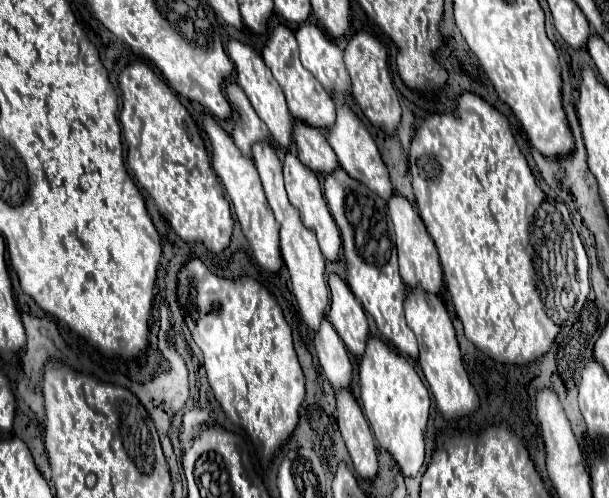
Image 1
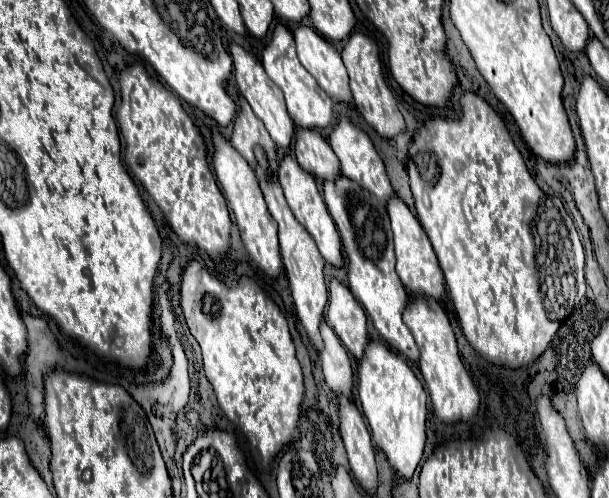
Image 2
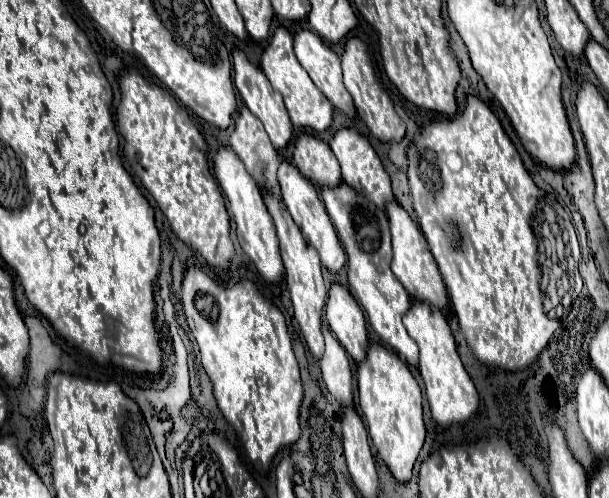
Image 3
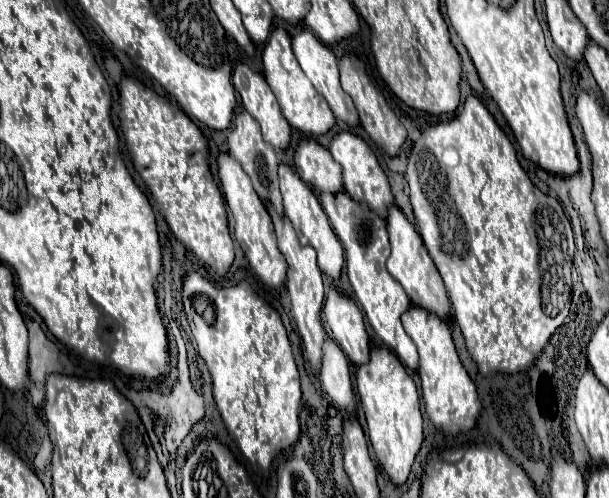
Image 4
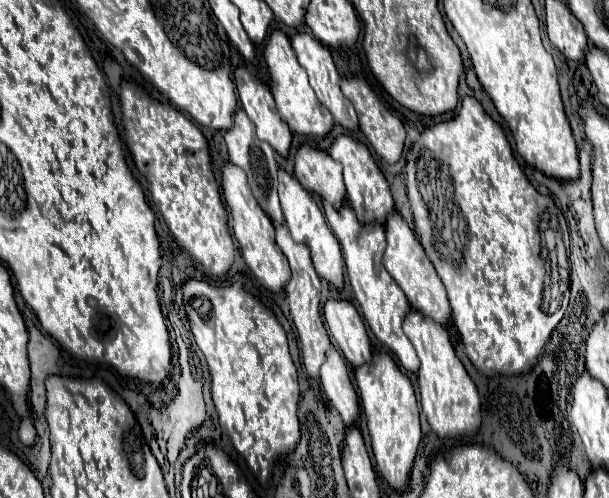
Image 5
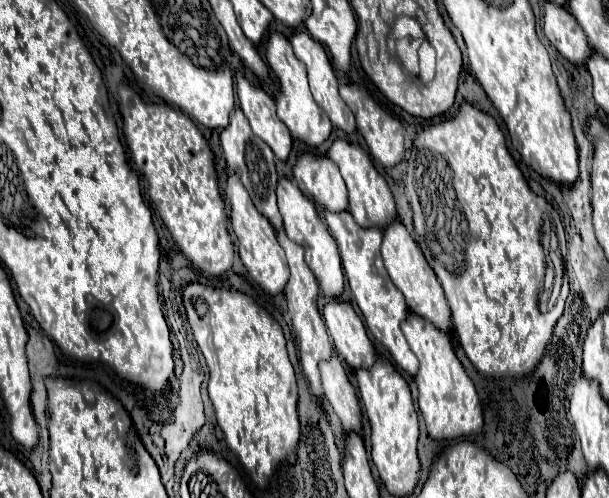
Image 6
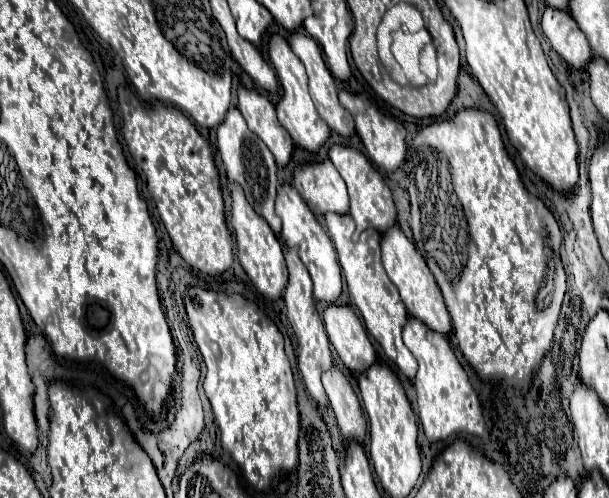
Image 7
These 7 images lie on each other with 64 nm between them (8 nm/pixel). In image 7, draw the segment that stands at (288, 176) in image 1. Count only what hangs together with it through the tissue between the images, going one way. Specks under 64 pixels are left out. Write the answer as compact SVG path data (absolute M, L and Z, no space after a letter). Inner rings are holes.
M284 184L278 188L278 198L276 198L276 214L282 220L282 232L280 238L288 248L298 248L298 256L304 262L304 266L310 272L312 284L314 284L314 298L322 302L334 302L340 292L342 292L342 272L336 260L336 250L332 240L328 238L326 230L318 224L310 208L306 208L306 202L300 198L296 188L290 184Z

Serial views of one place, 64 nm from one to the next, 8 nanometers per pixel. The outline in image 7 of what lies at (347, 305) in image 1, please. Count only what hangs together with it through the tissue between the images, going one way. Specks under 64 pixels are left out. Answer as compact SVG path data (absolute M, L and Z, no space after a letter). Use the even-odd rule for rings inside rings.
M330 304L322 312L322 320L334 350L352 374L360 374L374 364L376 352L368 340L360 318L350 306Z

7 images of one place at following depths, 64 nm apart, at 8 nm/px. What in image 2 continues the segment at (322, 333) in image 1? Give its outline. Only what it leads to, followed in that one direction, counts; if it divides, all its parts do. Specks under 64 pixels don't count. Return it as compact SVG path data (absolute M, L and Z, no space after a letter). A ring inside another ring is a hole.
M322 322L320 334L324 338L324 350L320 352L318 360L324 372L324 380L334 394L342 394L352 398L352 364L346 354L346 348L340 344L340 338L332 332L332 328Z

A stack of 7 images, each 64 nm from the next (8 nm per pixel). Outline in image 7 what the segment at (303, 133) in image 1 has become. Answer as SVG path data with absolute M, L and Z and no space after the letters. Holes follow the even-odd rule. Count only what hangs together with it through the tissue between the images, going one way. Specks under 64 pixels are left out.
M330 160L302 164L294 172L294 188L316 216L326 212L348 214L348 192Z

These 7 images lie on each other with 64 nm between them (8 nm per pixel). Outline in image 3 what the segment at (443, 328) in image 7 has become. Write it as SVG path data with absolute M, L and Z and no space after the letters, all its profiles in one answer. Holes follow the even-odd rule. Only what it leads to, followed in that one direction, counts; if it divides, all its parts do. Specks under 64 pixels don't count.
M388 202L386 204L386 214L390 220L390 234L392 234L392 248L394 248L394 258L392 258L392 272L394 276L402 282L402 286L406 288L406 292L420 302L426 302L438 310L444 310L448 306L448 294L446 294L446 286L442 282L442 276L438 272L438 266L434 262L432 252L428 250L426 238L420 232L418 224L408 216L408 212L396 202Z

